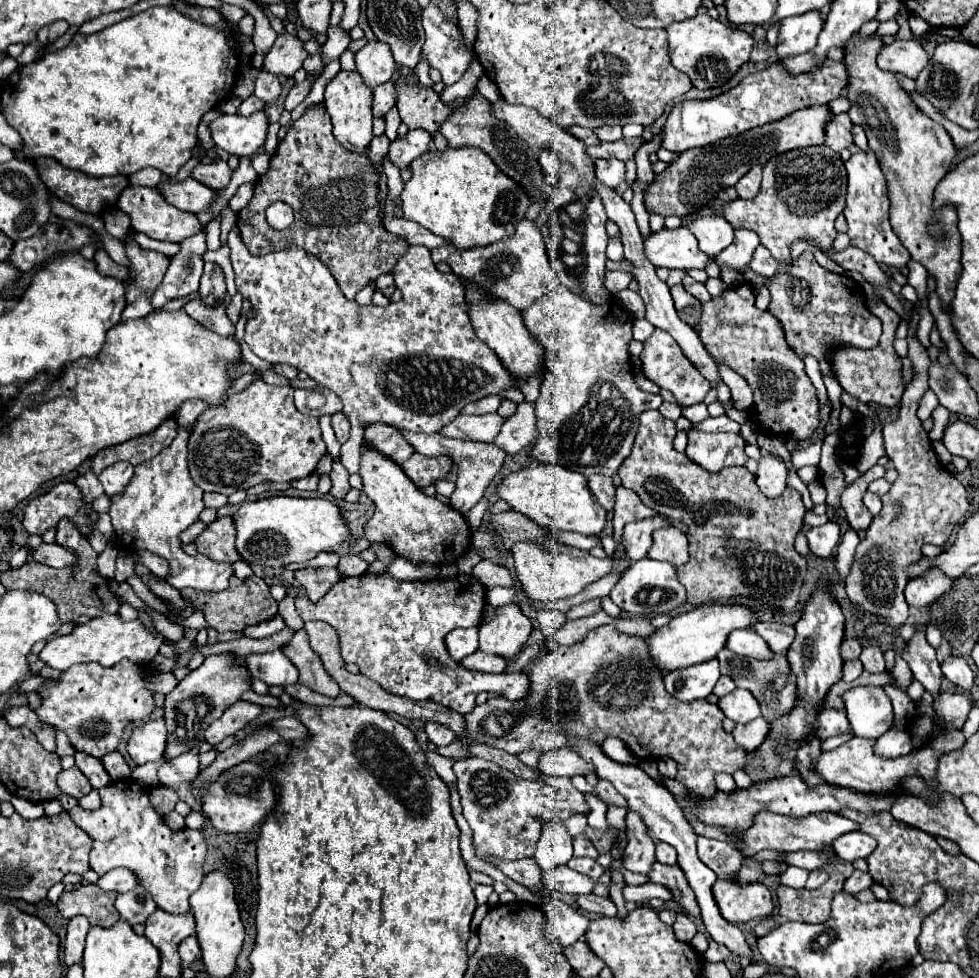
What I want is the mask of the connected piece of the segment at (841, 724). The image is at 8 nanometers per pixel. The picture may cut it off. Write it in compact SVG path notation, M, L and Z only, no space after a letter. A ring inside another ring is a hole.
M826 710L826 714L818 714L818 720L814 724L814 736L818 736L820 740L826 740L830 736L842 734L842 732L850 732L850 724L844 712L838 710Z

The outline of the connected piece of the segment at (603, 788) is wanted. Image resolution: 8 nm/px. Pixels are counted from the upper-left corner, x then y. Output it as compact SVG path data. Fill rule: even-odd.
M598 780L596 784L596 794L600 800L608 806L626 806L626 800L620 796L620 792L608 782L608 780Z

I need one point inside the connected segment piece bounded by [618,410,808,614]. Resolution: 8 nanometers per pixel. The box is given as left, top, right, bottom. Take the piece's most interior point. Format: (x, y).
(741, 543)

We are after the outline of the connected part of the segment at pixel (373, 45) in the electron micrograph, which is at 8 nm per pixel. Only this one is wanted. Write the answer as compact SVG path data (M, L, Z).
M368 42L356 52L356 70L362 74L364 84L374 88L388 82L396 74L398 66L392 58L390 46L384 42Z

